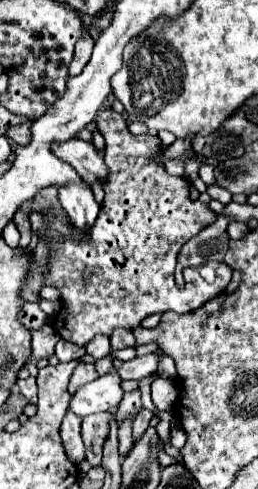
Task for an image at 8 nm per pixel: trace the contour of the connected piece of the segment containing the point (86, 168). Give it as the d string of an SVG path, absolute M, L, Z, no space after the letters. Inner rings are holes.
M77 137L69 143L57 143L53 151L57 151L57 155L61 155L61 159L65 159L65 163L69 163L87 183L93 185L97 179L105 183L109 171L91 141L83 141Z

